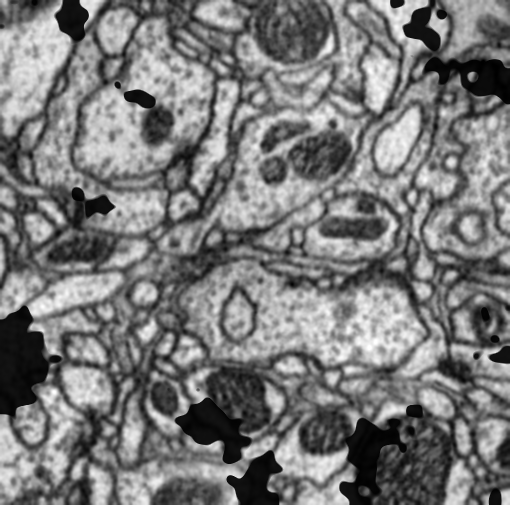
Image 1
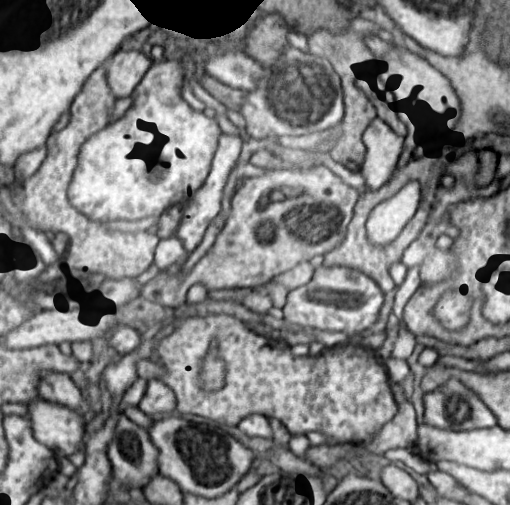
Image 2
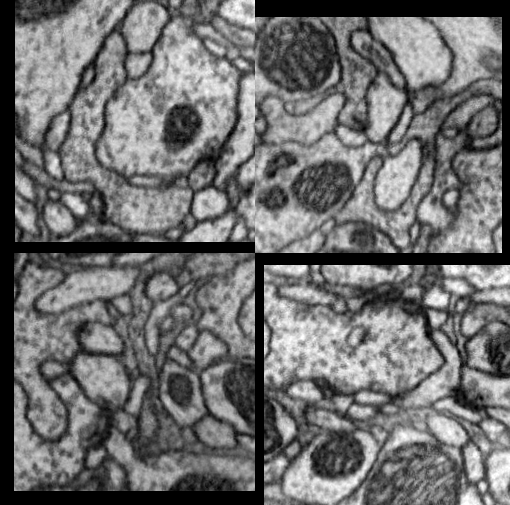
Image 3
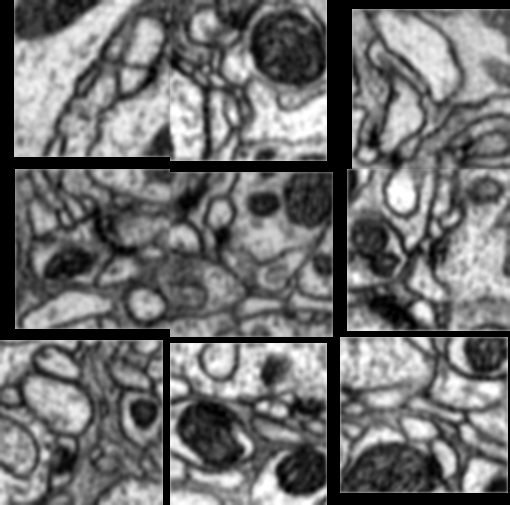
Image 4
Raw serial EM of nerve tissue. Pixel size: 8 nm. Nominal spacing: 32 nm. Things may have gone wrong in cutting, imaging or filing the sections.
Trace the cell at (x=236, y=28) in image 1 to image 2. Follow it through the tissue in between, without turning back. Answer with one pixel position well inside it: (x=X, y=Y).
(x=239, y=71)

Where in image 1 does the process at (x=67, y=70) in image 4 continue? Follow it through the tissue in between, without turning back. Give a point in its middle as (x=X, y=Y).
(x=18, y=30)

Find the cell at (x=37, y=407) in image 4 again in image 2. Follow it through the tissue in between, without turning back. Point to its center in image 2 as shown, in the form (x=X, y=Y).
(x=64, y=430)

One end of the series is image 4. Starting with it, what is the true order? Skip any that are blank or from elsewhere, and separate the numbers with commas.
4, 3, 1, 2

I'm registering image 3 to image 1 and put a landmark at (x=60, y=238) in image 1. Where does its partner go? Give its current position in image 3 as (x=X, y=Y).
(x=83, y=233)

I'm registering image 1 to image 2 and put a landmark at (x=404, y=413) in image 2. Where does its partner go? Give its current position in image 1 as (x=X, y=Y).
(x=434, y=334)

